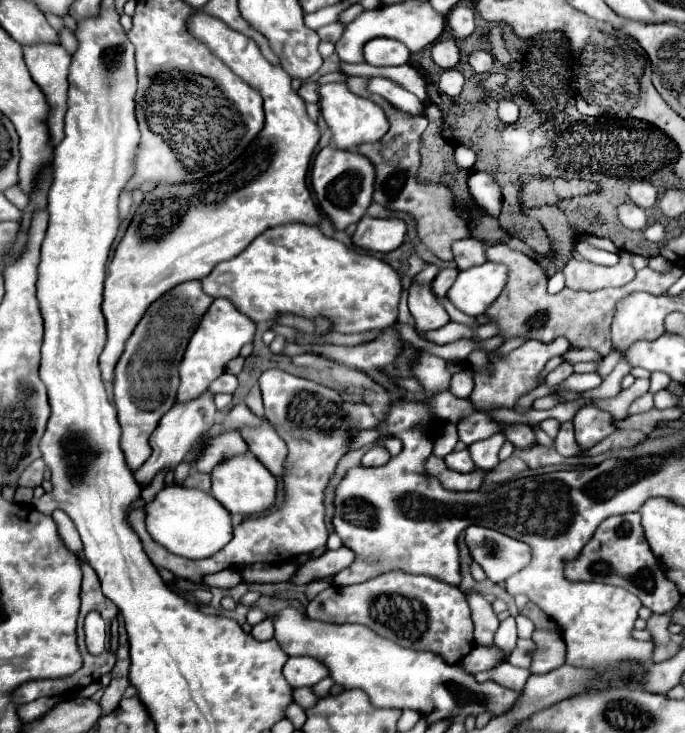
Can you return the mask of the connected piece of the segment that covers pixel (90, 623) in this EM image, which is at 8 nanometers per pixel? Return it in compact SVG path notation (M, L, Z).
M96 612L88 614L88 618L84 622L84 632L86 632L86 646L88 646L88 650L94 656L102 654L106 638L104 638L104 620L100 618L100 614L96 614Z

